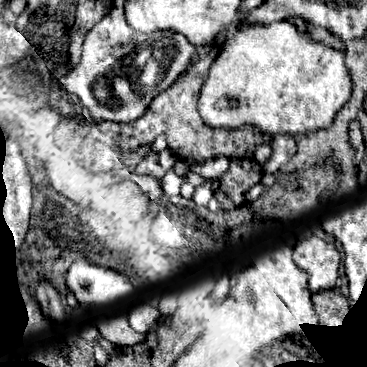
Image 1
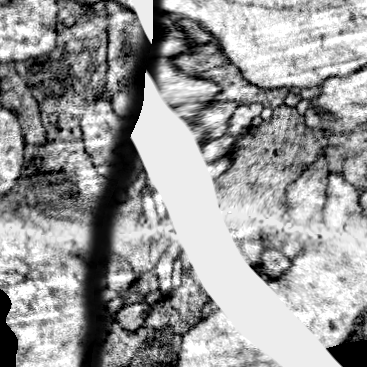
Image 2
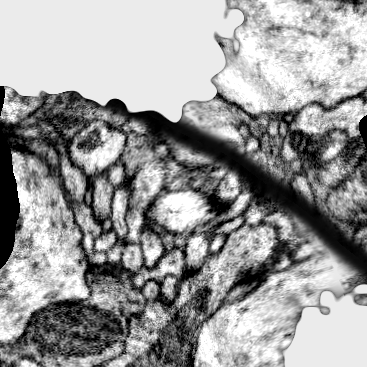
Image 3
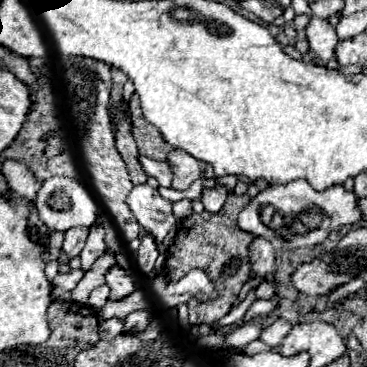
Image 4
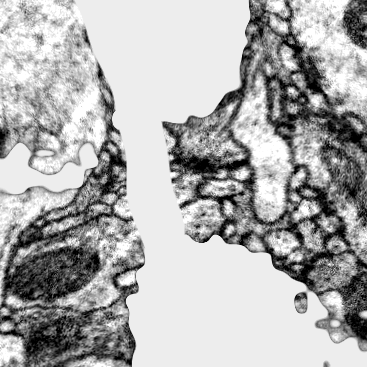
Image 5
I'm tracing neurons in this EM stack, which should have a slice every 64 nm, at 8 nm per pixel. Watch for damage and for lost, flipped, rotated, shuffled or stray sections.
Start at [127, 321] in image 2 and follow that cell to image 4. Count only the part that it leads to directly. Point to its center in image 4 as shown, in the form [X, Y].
[137, 320]

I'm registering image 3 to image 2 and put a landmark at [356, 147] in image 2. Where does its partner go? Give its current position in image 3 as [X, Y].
[331, 183]

